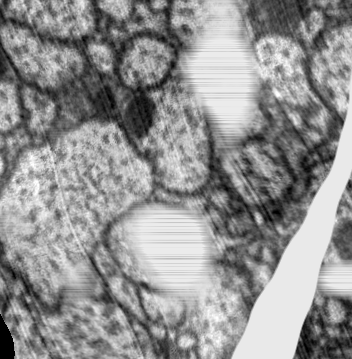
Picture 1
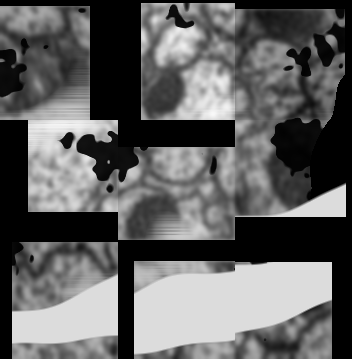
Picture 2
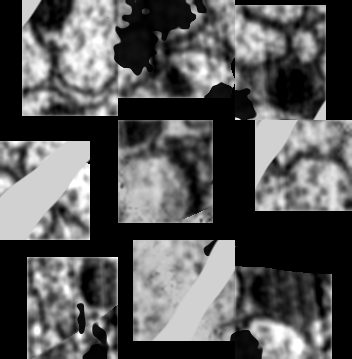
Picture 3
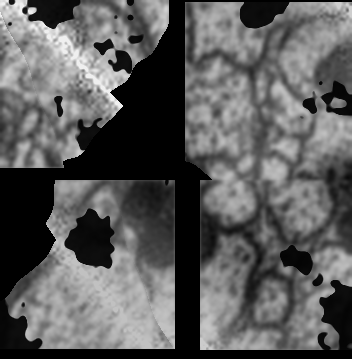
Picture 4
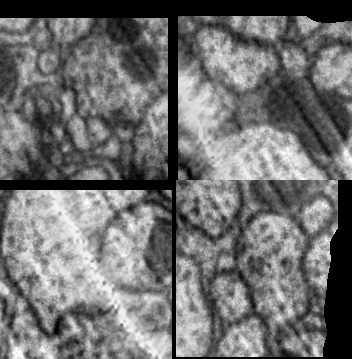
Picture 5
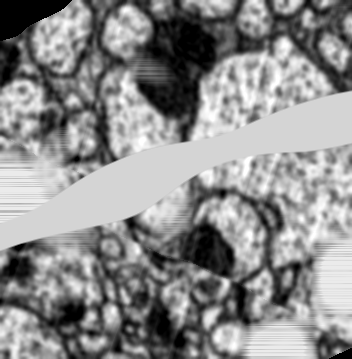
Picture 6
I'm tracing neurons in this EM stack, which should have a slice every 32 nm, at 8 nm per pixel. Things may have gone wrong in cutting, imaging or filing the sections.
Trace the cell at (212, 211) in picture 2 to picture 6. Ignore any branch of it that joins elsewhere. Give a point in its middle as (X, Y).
(108, 247)

